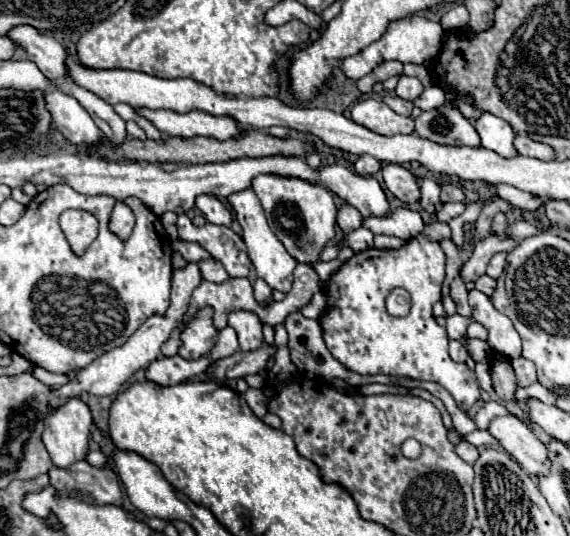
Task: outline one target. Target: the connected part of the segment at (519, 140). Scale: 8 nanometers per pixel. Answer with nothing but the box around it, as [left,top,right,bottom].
[514,134,554,160]

